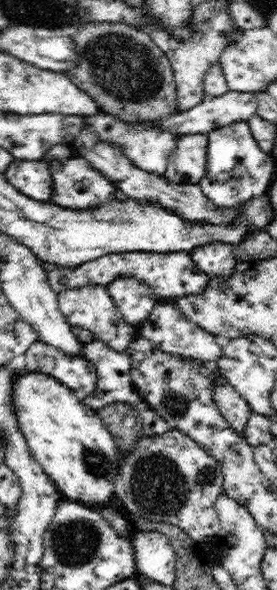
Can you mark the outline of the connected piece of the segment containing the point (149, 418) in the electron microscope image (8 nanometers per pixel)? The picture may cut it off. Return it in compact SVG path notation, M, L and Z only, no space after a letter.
M91 341L91 343L83 343L83 353L81 358L85 358L87 361L93 363L95 371L97 372L96 388L93 393L85 396L83 402L93 410L105 407L114 401L122 401L123 403L129 403L135 413L141 416L143 422L142 433L149 437L159 437L162 433L171 430L169 423L165 421L157 412L154 412L149 404L139 395L139 392L134 386L132 377L130 376L130 369L132 359L127 352L119 353L113 352L107 345L101 341Z

